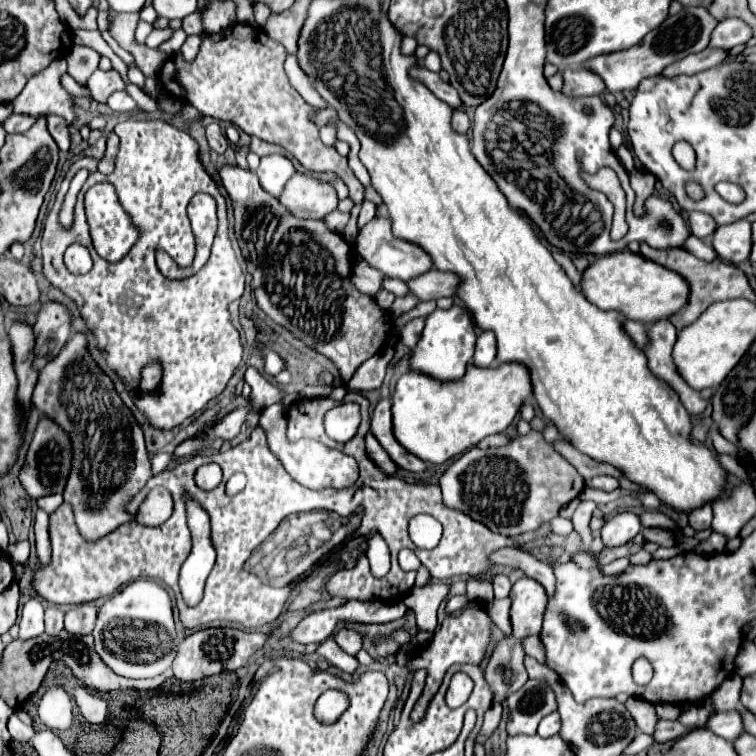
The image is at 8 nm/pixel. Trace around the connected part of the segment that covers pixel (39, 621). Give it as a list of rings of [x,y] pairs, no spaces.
[[[30,598],[20,616],[20,638],[30,640],[44,632],[44,606],[38,598]]]

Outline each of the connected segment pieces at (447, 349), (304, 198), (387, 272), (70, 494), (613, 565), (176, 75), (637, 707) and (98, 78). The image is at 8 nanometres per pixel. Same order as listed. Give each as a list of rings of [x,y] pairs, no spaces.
[[[452,306],[450,310],[436,310],[432,312],[432,316],[426,318],[420,340],[416,348],[410,352],[410,360],[408,360],[410,370],[422,372],[426,376],[444,382],[458,380],[466,374],[466,366],[474,356],[474,342],[476,342],[476,330],[468,310],[464,310],[462,306]]]
[[[294,174],[286,182],[278,202],[286,206],[292,216],[312,220],[322,220],[338,206],[336,192],[328,182],[320,182],[304,174]]]
[[[376,216],[366,226],[362,226],[358,236],[356,236],[356,240],[354,240],[354,248],[356,248],[356,254],[362,260],[366,260],[372,268],[380,270],[384,276],[400,278],[404,282],[412,280],[412,276],[420,276],[420,274],[428,272],[428,268],[432,268],[432,260],[422,248],[392,236],[392,220],[390,220],[390,216]]]
[[[84,332],[68,338],[60,354],[40,370],[32,402],[72,436],[74,460],[64,500],[74,508],[80,534],[86,540],[98,540],[130,520],[124,506],[152,478],[152,468],[142,426],[120,400],[114,382],[98,368],[86,344],[88,336]]]
[[[618,558],[618,560],[614,560],[614,562],[610,562],[610,564],[606,564],[604,568],[602,568],[602,572],[604,574],[620,574],[620,572],[624,572],[624,568],[628,566],[630,562],[628,562],[628,558]]]
[[[198,12],[186,16],[182,20],[182,30],[200,36],[200,52],[192,62],[184,60],[180,52],[172,54],[158,72],[160,88],[172,98],[180,98],[198,108],[204,116],[230,122],[250,136],[282,146],[310,172],[332,172],[340,176],[348,186],[348,198],[354,204],[360,204],[364,200],[364,186],[348,172],[346,158],[342,158],[336,148],[322,144],[318,126],[310,120],[316,108],[288,82],[284,72],[288,54],[284,46],[258,28],[260,26],[236,22],[218,34],[206,34],[202,32],[202,18]]]
[[[628,698],[624,706],[626,706],[628,712],[634,716],[634,722],[636,722],[638,730],[642,730],[642,732],[646,732],[646,734],[652,734],[654,724],[656,724],[656,720],[658,720],[658,716],[656,716],[656,712],[654,712],[654,706],[652,706],[650,702],[642,700],[642,698]]]
[[[112,68],[108,72],[102,72],[102,70],[96,70],[90,80],[88,80],[88,90],[92,94],[92,100],[100,102],[100,104],[106,104],[108,96],[116,90],[124,90],[126,84],[122,80],[122,76]]]

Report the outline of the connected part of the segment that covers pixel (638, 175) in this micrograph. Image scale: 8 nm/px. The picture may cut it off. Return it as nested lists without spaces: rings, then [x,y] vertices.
[[[636,168],[632,172],[628,172],[628,176],[630,176],[630,186],[636,192],[634,213],[636,216],[642,216],[645,213],[644,202],[654,192],[656,178],[648,170],[636,170]]]

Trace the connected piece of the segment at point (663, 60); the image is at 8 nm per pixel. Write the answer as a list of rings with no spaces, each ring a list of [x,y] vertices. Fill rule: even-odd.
[[[682,8],[676,16],[668,16],[658,28],[648,32],[648,36],[644,36],[644,40],[640,44],[636,44],[628,50],[590,58],[588,62],[582,64],[582,68],[598,74],[602,78],[602,82],[606,84],[606,90],[610,90],[610,92],[636,90],[640,80],[644,80],[648,76],[658,76],[672,62],[678,62],[678,60],[686,58],[688,54],[704,50],[710,42],[710,34],[716,28],[716,24],[718,22],[708,14],[706,8]]]

